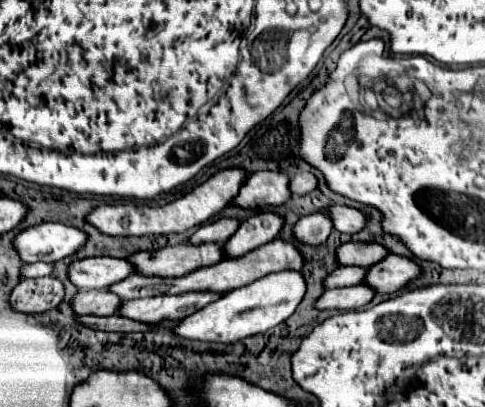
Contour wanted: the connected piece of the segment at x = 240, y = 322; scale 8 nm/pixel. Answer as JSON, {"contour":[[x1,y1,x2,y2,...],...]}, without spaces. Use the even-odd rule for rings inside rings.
{"contour":[[284,270,280,274,268,274,268,278,260,278,248,286,242,286,240,290,232,290,230,294,224,294,224,298,218,298,216,302,210,302,208,306,180,320,172,332,176,336,202,342,238,342,282,324,302,302,304,294,306,282,300,272]]}

